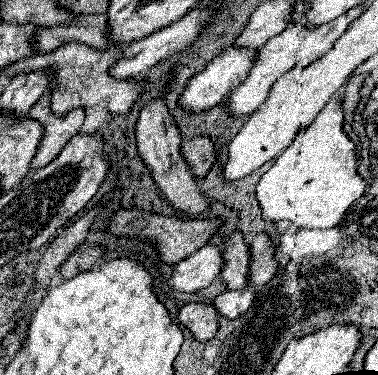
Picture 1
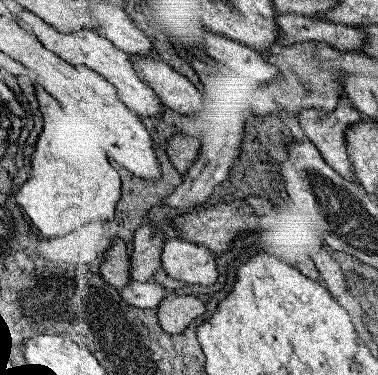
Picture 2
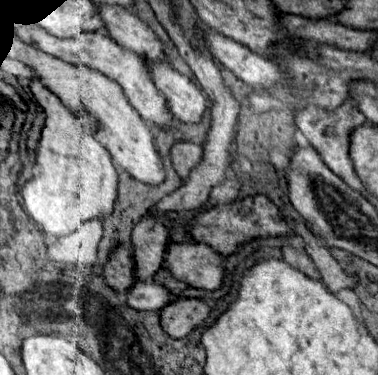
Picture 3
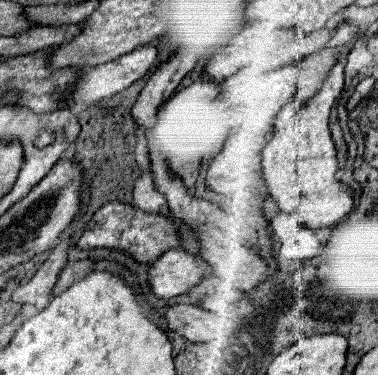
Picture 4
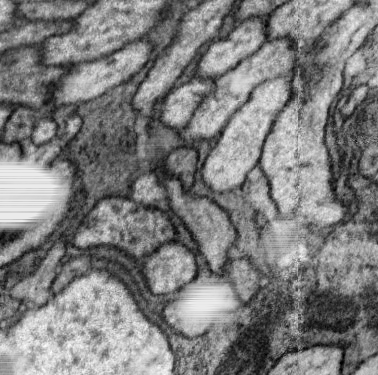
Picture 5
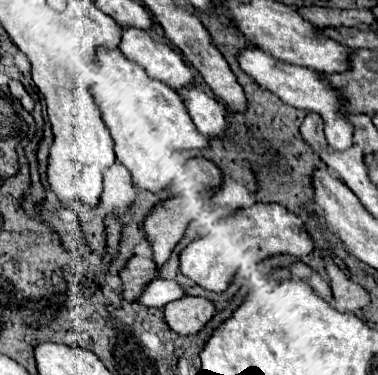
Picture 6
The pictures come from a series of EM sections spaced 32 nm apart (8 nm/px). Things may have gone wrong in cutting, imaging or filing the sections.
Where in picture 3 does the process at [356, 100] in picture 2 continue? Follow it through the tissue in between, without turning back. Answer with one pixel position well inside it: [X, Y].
[375, 107]

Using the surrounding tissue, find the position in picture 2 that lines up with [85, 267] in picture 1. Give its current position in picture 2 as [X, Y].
[293, 262]

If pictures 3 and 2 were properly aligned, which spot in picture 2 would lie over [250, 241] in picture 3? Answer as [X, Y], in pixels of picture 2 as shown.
[249, 241]

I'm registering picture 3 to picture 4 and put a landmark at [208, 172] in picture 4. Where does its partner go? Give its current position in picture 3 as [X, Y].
[168, 168]

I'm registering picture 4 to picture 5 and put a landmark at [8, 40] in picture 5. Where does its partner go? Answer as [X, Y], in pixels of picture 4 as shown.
[7, 46]

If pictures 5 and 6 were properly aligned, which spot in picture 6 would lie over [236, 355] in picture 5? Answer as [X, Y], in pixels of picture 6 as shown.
[137, 350]

